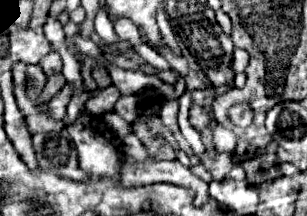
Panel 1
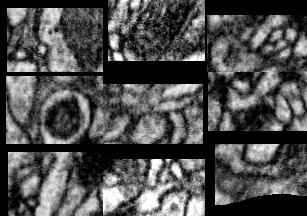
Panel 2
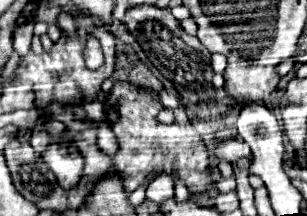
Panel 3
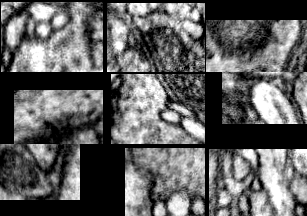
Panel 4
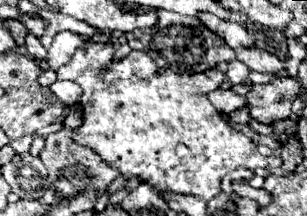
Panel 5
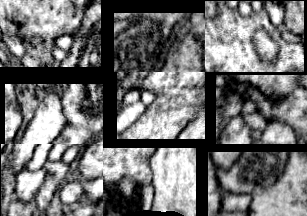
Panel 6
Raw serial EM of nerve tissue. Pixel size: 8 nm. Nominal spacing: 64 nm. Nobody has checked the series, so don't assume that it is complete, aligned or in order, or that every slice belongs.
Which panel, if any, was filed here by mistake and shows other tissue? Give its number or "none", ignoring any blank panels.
5

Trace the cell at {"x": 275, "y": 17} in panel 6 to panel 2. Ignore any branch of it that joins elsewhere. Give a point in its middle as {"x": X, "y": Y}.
{"x": 302, "y": 49}

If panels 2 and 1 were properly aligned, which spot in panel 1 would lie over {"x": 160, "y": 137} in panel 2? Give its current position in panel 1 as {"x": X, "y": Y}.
{"x": 190, "y": 129}

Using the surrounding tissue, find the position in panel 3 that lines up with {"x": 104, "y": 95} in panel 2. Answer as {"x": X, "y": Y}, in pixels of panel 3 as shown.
{"x": 221, "y": 101}

